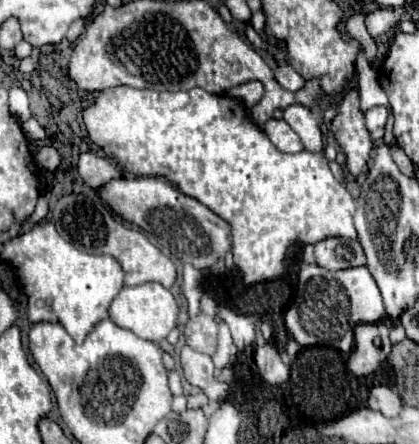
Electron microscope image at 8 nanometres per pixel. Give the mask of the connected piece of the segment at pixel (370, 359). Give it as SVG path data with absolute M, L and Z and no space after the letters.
M386 324L354 326L354 350L348 360L348 370L356 376L372 374L390 354L390 338Z

